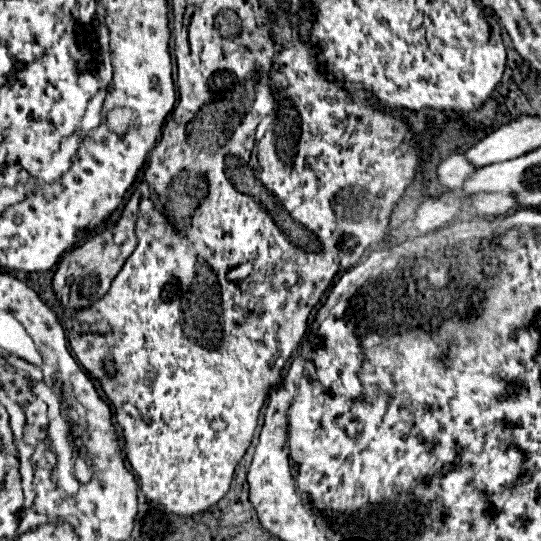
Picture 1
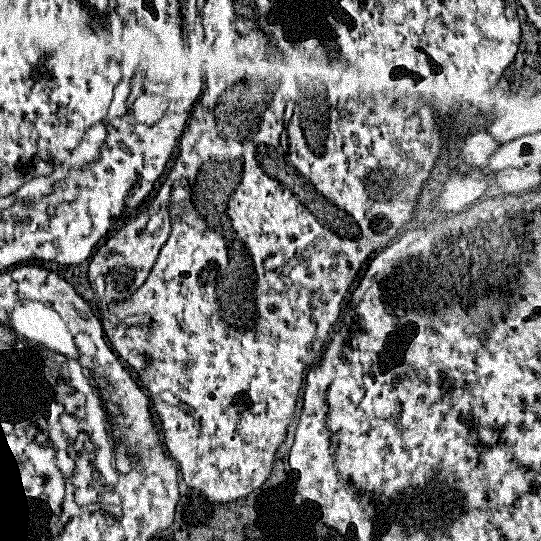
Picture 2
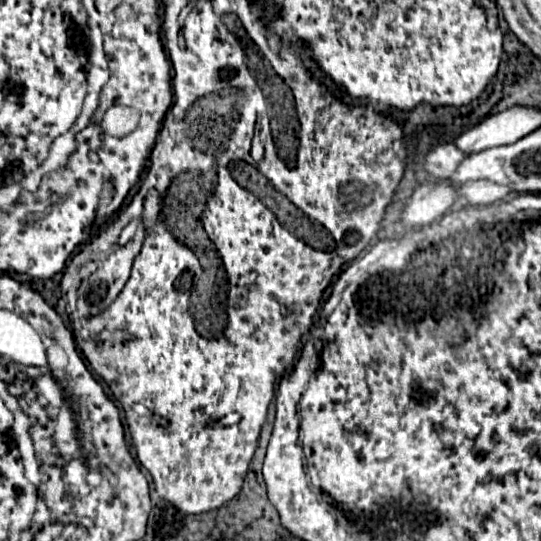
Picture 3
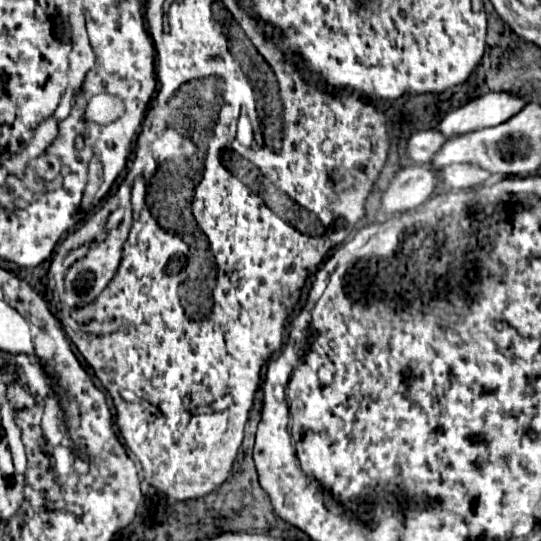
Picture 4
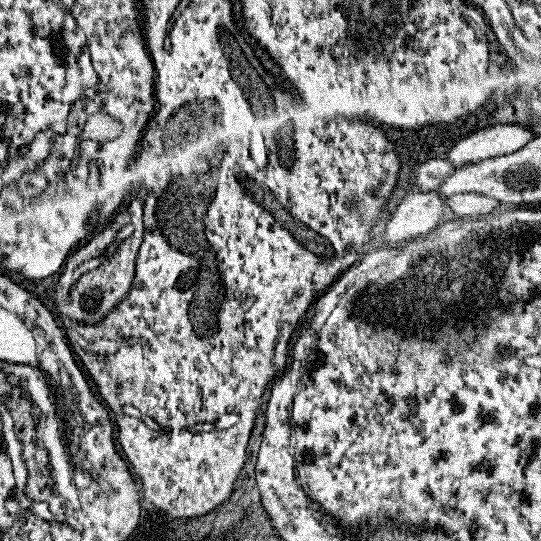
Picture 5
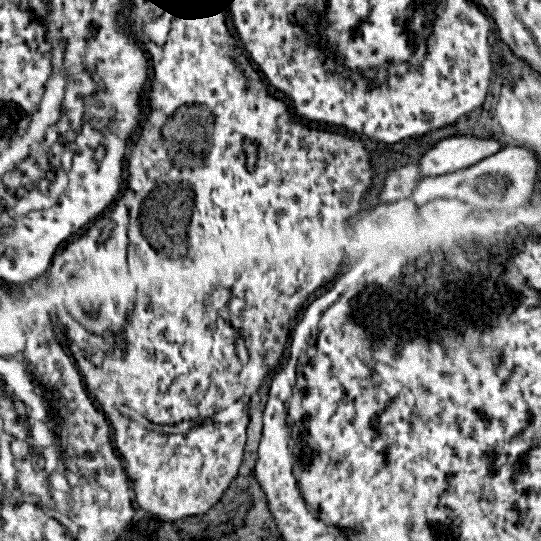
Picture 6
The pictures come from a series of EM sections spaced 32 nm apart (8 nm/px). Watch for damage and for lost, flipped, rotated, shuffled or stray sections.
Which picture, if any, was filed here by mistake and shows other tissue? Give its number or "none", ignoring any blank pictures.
none

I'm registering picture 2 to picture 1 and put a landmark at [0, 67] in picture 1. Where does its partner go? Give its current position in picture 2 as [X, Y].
[28, 59]

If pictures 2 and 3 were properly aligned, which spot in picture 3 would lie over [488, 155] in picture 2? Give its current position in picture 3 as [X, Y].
[460, 166]

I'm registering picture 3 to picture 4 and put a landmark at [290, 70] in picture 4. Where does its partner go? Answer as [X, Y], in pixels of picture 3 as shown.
[304, 85]

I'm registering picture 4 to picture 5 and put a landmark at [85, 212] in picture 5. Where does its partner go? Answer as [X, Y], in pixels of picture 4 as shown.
[75, 201]

